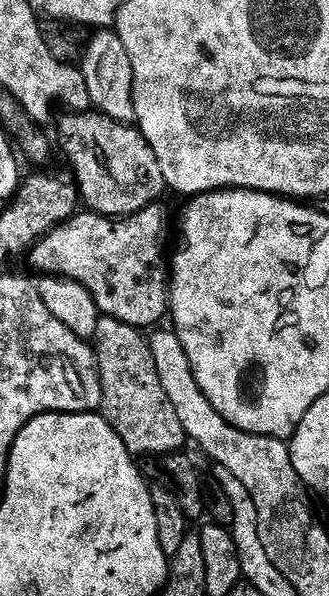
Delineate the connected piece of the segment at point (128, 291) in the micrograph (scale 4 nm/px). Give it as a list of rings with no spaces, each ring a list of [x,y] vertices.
[[[164,201],[152,202],[147,208],[126,218],[105,218],[102,214],[78,212],[62,226],[38,240],[33,249],[28,251],[27,259],[38,270],[38,275],[66,278],[83,284],[83,288],[91,292],[102,315],[134,326],[139,331],[148,331],[161,324],[156,322],[164,318],[166,321],[169,314],[171,262],[167,251],[171,246],[171,230],[169,234],[169,210],[165,205]]]

